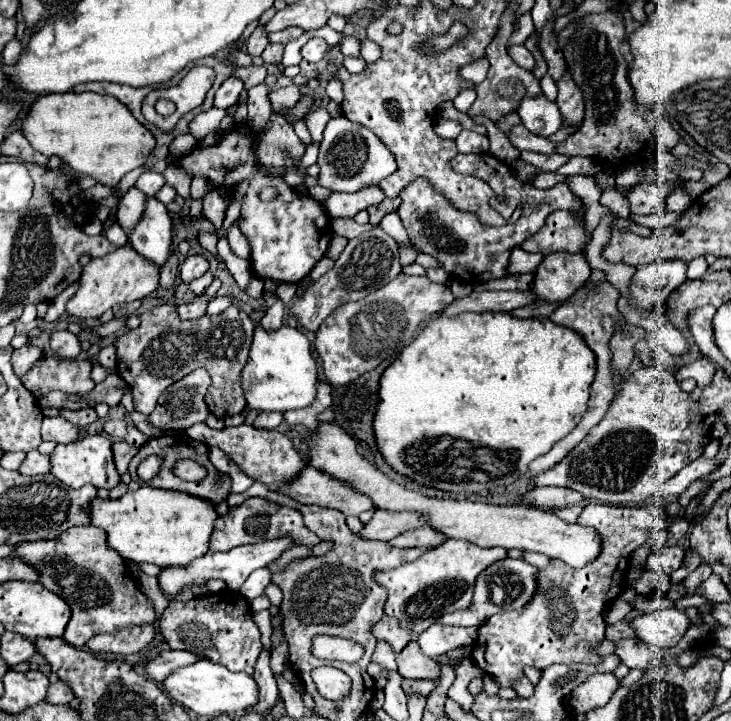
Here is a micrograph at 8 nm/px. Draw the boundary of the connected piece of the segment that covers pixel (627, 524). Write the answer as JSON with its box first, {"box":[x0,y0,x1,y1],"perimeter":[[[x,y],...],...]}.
{"box":[472,504,666,688],"perimeter":[[[588,504],[580,518],[576,520],[580,526],[594,526],[602,540],[602,552],[592,560],[592,564],[586,564],[584,568],[568,568],[568,564],[562,564],[562,560],[550,558],[550,564],[542,570],[538,570],[538,588],[536,596],[516,612],[498,612],[490,616],[480,628],[478,638],[472,650],[472,658],[478,662],[478,666],[494,674],[504,688],[510,688],[510,684],[524,676],[524,666],[534,666],[538,670],[548,668],[550,664],[572,664],[572,662],[586,662],[586,664],[598,664],[602,658],[594,654],[590,648],[596,646],[600,640],[604,640],[604,612],[606,608],[622,594],[622,578],[626,578],[630,568],[630,554],[650,536],[648,530],[664,530],[666,524],[666,510],[658,506],[608,506],[608,504]]]}

